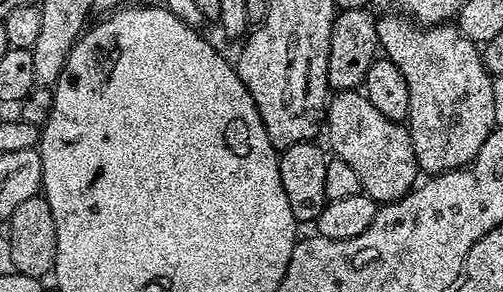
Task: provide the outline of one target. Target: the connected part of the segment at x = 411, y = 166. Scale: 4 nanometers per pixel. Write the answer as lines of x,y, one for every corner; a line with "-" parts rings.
337,90
326,107
327,145
358,175
361,191
377,202
397,202
417,185
418,167
407,125
390,120
360,90

